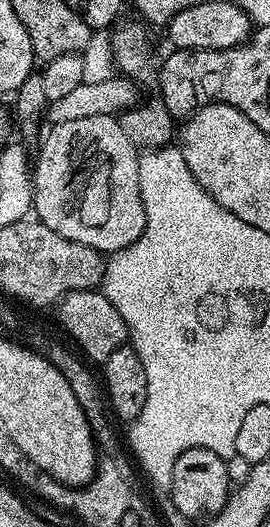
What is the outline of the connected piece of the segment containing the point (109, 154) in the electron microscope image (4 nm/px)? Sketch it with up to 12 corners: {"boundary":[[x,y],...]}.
{"boundary":[[114,115],[50,125],[36,221],[112,256],[143,232],[139,151]]}

